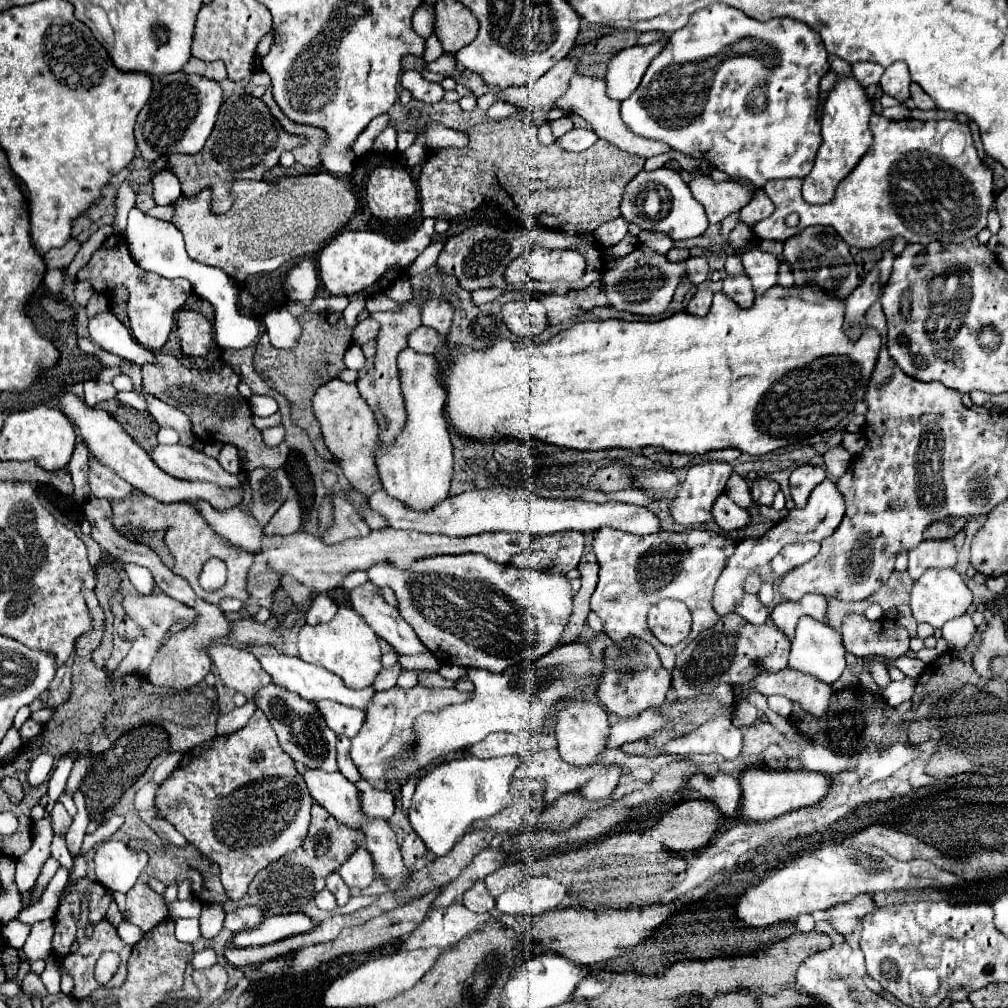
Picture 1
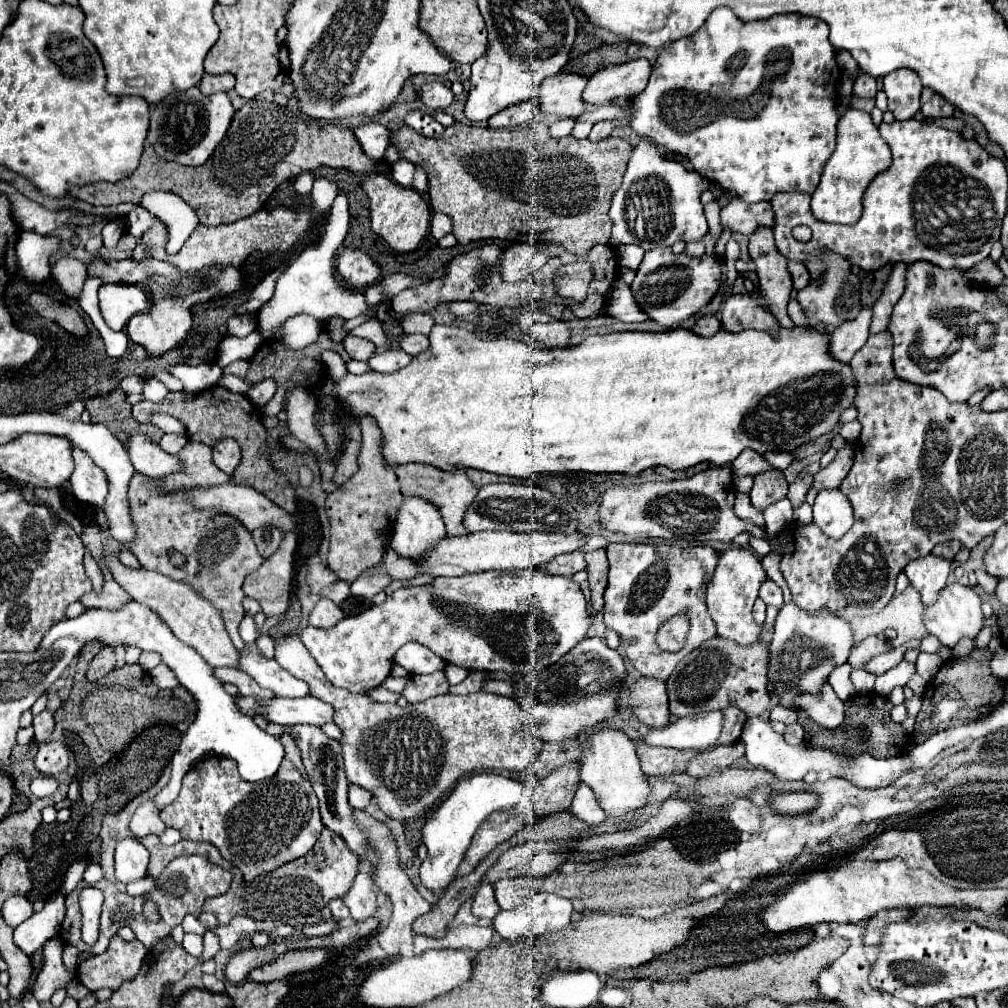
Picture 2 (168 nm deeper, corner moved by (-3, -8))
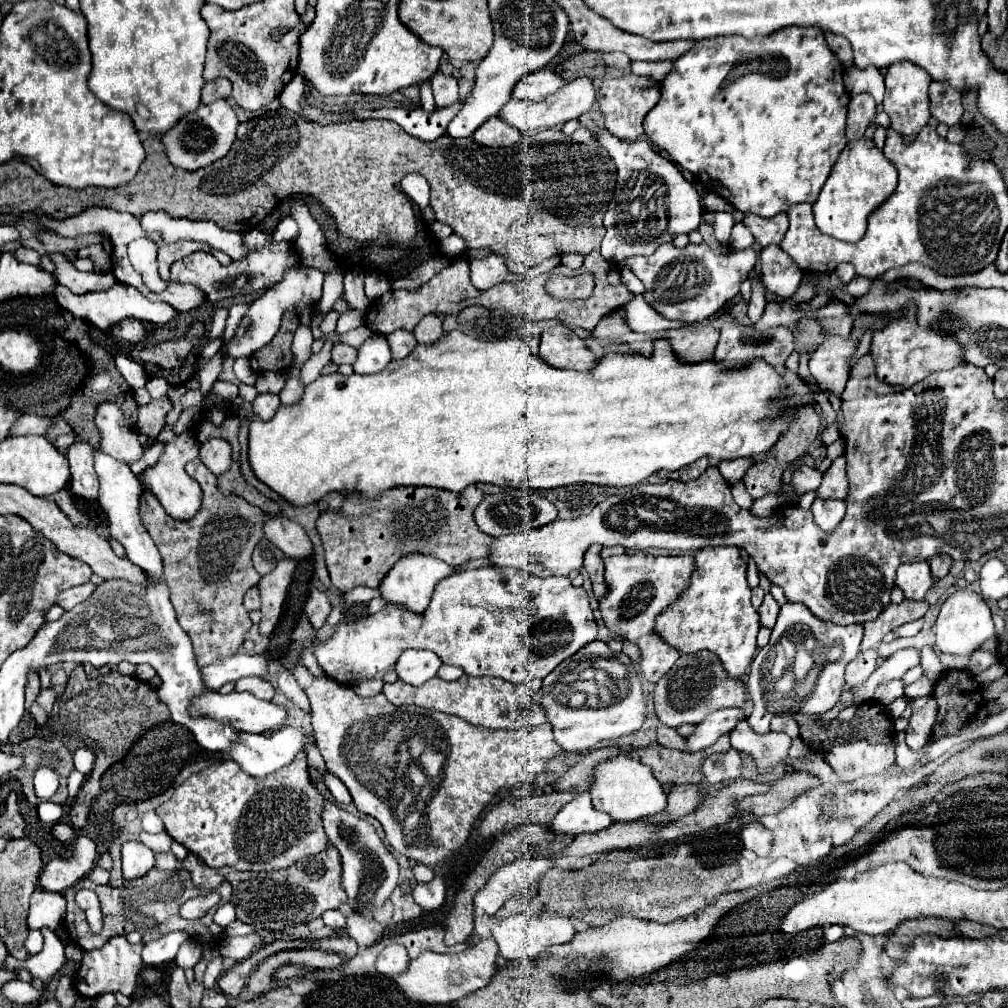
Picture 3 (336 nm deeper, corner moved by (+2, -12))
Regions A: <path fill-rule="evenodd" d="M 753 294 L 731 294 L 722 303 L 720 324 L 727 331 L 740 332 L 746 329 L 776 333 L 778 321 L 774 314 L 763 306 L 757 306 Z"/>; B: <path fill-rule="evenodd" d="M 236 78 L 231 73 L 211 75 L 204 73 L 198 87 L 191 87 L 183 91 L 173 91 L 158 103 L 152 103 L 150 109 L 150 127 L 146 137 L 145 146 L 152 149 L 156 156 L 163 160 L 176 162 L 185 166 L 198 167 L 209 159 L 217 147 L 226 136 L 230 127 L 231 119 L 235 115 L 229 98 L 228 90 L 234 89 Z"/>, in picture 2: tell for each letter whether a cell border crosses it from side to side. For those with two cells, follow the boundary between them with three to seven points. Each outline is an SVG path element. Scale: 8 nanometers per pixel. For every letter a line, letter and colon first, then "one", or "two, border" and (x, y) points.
A: one
B: two, border (197, 89), (205, 95), (217, 91), (225, 93)

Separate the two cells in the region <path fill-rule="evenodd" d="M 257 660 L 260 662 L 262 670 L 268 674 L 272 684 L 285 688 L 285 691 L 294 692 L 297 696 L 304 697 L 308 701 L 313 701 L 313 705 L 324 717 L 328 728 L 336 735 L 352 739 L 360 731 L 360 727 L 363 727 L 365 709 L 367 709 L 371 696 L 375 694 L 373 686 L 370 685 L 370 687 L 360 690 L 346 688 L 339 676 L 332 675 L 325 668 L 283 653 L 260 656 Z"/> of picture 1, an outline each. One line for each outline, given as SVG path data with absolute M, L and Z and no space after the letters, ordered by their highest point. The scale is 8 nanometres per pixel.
M281 653L271 656L260 656L257 660L260 662L262 670L268 674L272 684L285 688L285 691L294 692L297 696L304 697L308 701L334 700L345 706L351 706L351 708L365 710L371 696L375 694L375 688L371 685L360 690L346 688L339 676L332 675L325 668L304 662L304 660L298 657L295 658Z
M314 700L313 705L336 735L352 739L360 731L360 727L363 727L365 710L351 708L334 700Z

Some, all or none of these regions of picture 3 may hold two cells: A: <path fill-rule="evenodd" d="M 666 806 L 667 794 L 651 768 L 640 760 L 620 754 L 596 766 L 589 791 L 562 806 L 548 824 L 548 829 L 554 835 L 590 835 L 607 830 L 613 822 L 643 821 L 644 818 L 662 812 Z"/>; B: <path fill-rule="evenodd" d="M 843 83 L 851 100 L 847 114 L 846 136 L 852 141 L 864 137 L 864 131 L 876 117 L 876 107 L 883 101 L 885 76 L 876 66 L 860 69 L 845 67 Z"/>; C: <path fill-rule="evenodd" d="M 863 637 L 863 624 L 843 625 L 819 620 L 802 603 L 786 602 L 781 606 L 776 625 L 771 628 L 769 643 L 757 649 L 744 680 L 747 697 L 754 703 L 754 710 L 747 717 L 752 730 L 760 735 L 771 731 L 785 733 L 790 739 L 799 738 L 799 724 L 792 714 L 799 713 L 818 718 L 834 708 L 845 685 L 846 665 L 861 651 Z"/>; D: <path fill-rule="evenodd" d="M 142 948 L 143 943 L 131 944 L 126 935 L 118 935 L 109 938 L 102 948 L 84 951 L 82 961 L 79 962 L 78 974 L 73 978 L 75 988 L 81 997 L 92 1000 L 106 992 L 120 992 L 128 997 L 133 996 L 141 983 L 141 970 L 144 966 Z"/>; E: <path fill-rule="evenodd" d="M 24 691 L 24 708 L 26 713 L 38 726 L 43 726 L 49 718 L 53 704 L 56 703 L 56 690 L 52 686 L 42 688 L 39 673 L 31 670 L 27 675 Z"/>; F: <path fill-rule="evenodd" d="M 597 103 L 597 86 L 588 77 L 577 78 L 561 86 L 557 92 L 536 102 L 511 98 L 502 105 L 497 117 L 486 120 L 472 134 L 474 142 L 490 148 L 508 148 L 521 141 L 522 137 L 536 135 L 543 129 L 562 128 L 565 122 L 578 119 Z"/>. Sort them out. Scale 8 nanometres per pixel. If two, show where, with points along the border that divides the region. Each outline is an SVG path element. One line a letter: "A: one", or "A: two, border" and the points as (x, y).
A: two, border (589, 791), (591, 804), (596, 809), (604, 811), (613, 821)
B: two, border (851, 97), (859, 92), (866, 92), (877, 103)
C: two, border (791, 714), (777, 714), (769, 723), (771, 730)
D: one
E: two, border (41, 686), (28, 709), (28, 713)
F: two, border (497, 117), (515, 127), (522, 136)

